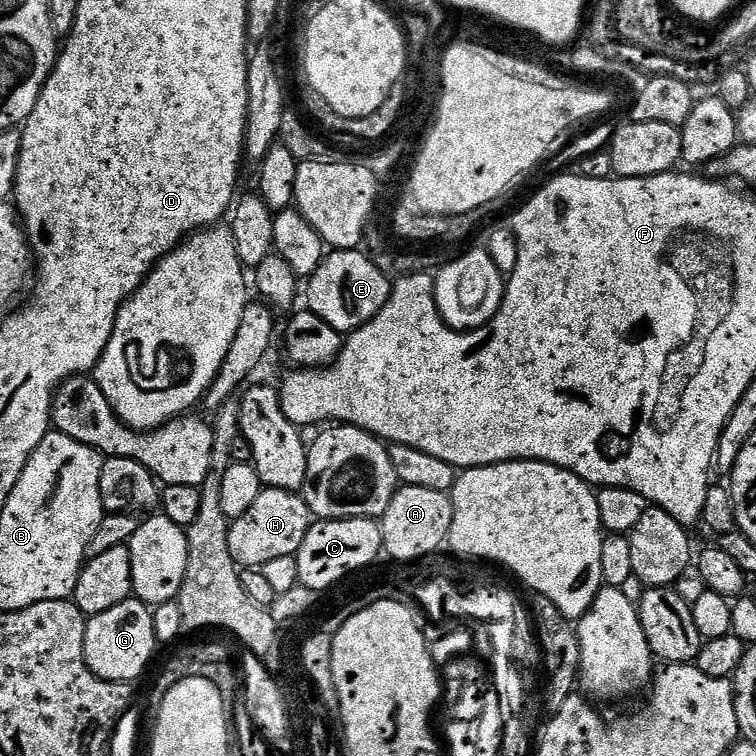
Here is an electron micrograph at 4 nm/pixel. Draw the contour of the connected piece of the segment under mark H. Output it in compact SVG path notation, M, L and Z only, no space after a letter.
M261 487L254 506L242 514L242 518L231 521L228 525L230 554L241 569L263 569L266 562L273 558L295 556L306 538L309 528L314 523L312 511L306 506L300 492L287 492L277 488Z

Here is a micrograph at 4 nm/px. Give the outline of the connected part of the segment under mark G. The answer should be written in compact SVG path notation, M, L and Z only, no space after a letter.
M129 598L126 602L118 602L118 606L106 610L106 614L87 617L84 657L86 666L90 666L93 674L103 680L136 682L147 670L152 655L158 651L152 614L153 609L149 605Z

